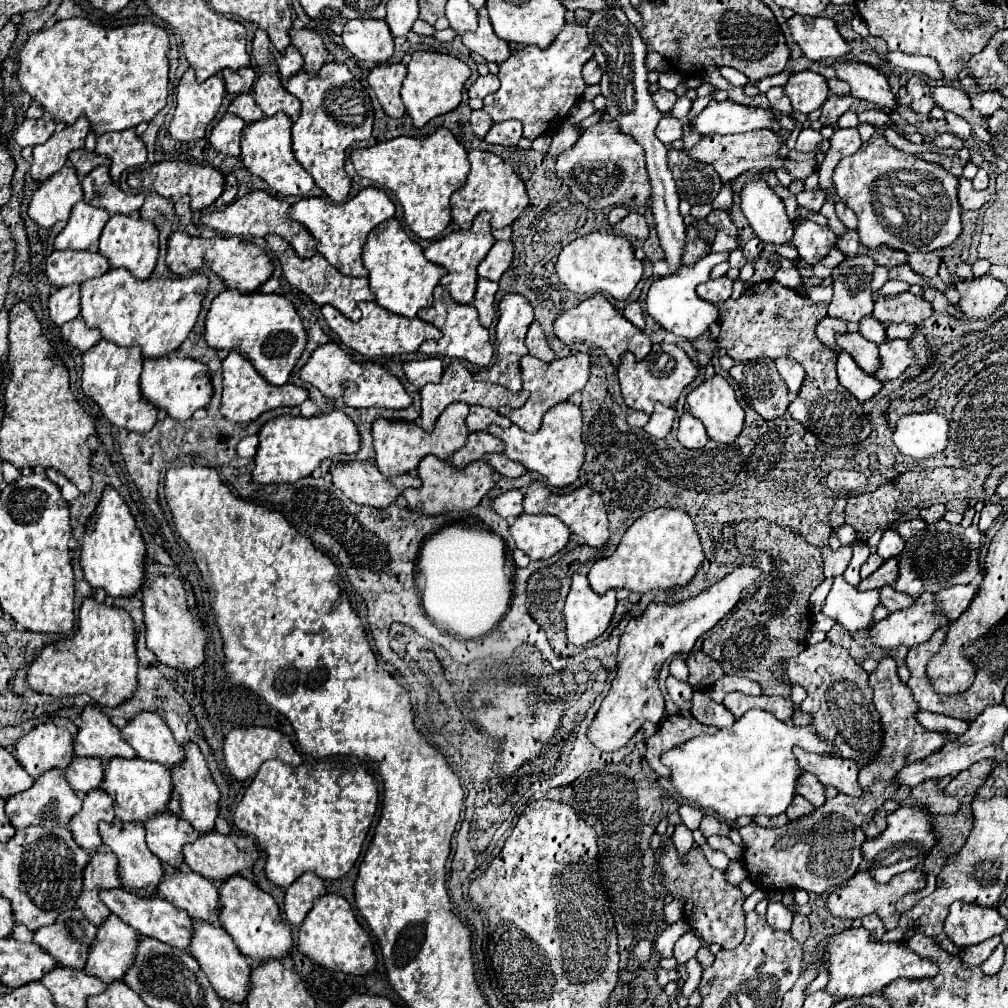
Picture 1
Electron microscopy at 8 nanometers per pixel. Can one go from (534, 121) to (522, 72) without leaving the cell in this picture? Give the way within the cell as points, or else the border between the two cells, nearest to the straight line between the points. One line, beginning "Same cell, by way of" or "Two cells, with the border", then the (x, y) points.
Same cell, by way of (518, 79)

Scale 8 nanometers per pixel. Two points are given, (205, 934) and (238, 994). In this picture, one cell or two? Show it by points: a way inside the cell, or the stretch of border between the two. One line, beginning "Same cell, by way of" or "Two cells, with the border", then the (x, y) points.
Same cell, by way of (224, 974)

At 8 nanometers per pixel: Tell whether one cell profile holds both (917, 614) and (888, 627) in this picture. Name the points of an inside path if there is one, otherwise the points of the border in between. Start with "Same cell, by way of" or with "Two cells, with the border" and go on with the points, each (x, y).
Same cell, by way of (914, 617)

